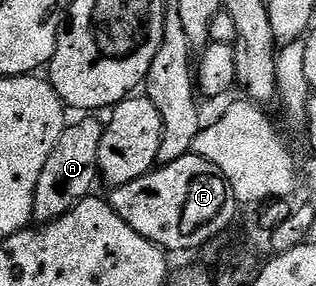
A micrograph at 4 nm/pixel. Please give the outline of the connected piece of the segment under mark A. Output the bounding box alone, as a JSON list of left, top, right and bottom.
[33,115,104,223]

